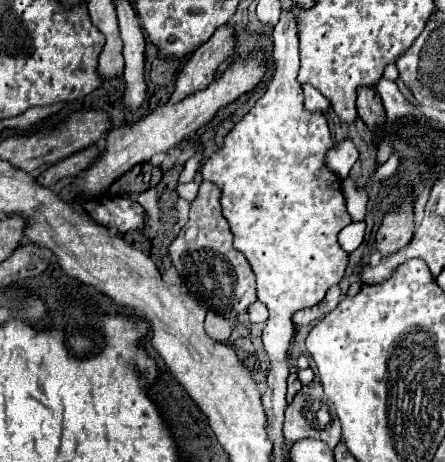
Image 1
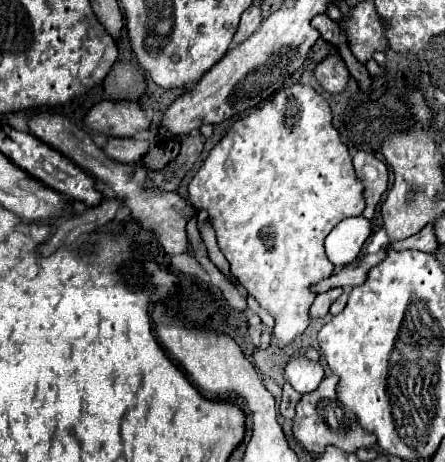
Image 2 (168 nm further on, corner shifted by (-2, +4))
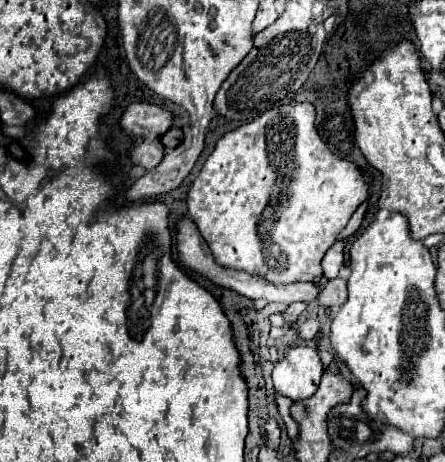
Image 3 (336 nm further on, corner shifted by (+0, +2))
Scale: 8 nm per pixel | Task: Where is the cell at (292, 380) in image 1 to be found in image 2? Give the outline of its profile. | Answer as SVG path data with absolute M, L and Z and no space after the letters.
M285 382L280 403L280 413L284 418L292 420L295 417L296 405L301 397L301 394L295 391L288 382Z

